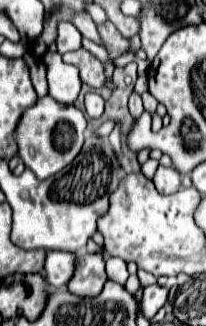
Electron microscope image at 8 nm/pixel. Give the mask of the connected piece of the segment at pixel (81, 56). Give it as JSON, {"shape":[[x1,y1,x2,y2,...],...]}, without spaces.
{"shape":[[78,50,78,52,70,52,70,54,64,54,64,62,68,64,74,64,80,68,80,78,84,84,92,86,92,88,102,88,104,82,106,82,106,76,103,63,92,56,90,52,86,50]]}

